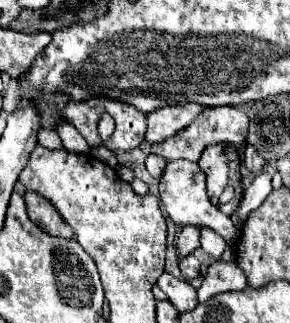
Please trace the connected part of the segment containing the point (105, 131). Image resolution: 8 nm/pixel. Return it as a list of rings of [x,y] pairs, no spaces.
[[[104,112],[98,123],[98,132],[102,139],[109,138],[114,130],[114,121],[109,114]]]

